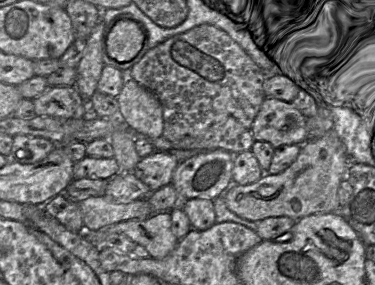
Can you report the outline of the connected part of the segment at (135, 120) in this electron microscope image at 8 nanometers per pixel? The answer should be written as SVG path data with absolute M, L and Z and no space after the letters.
M134 79L127 80L116 97L125 121L147 138L163 132L162 106L158 98Z

